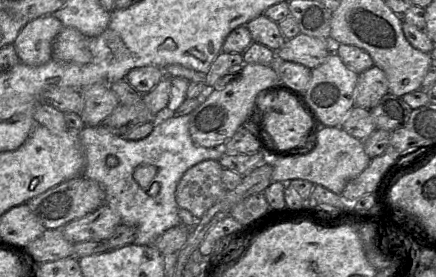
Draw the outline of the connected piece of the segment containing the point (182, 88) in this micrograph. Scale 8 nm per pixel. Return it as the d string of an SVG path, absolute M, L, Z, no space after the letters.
M170 64L164 68L171 78L170 97L165 113L155 123L153 131L140 140L128 140L116 135L105 125L84 126L78 139L85 155L81 175L95 180L103 187L107 204L122 224L136 231L136 245L153 245L166 230L178 226L181 219L176 203L176 188L183 174L204 160L219 160L223 148L207 148L195 144L189 133L190 115L177 116L174 111L187 99L190 82L204 82L205 74Z

